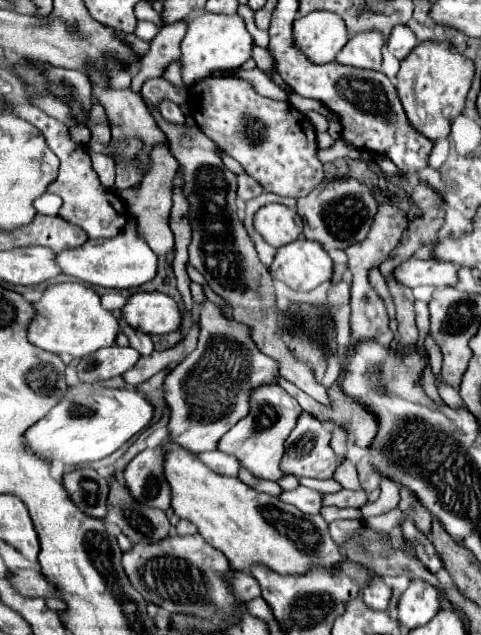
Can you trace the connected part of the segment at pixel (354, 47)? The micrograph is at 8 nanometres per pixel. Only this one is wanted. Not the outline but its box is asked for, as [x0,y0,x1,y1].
[336,32,386,70]

